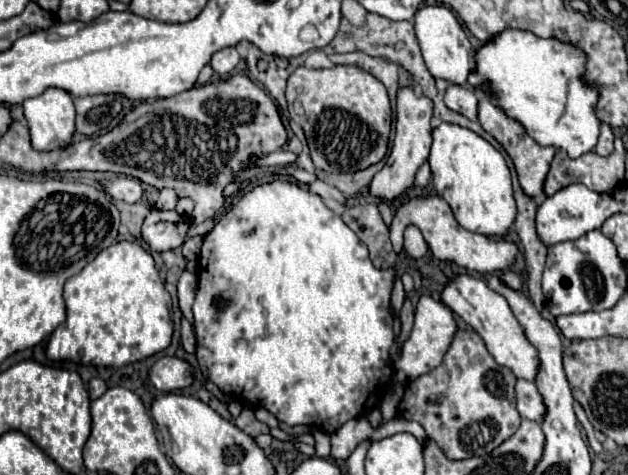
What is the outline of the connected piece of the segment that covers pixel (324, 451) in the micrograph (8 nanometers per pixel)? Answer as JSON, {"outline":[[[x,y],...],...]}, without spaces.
{"outline":[[[316,431],[314,439],[316,439],[316,455],[322,459],[332,459],[330,457],[330,435],[326,431]]]}

